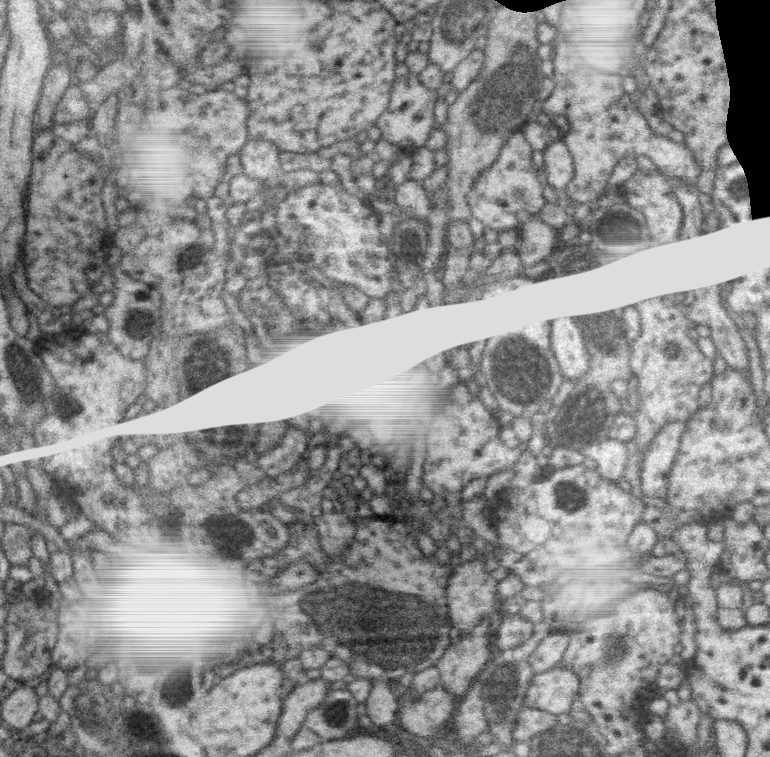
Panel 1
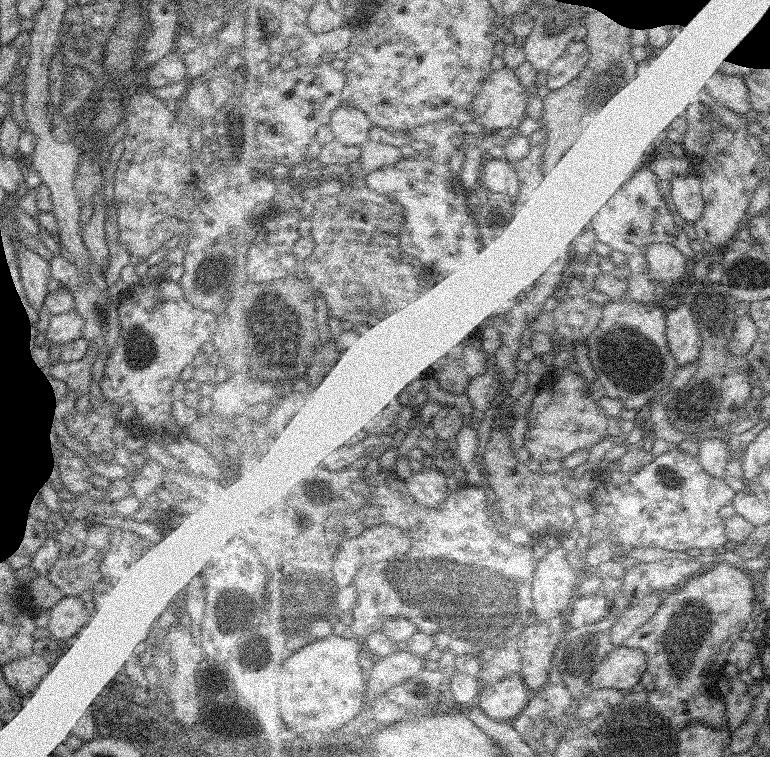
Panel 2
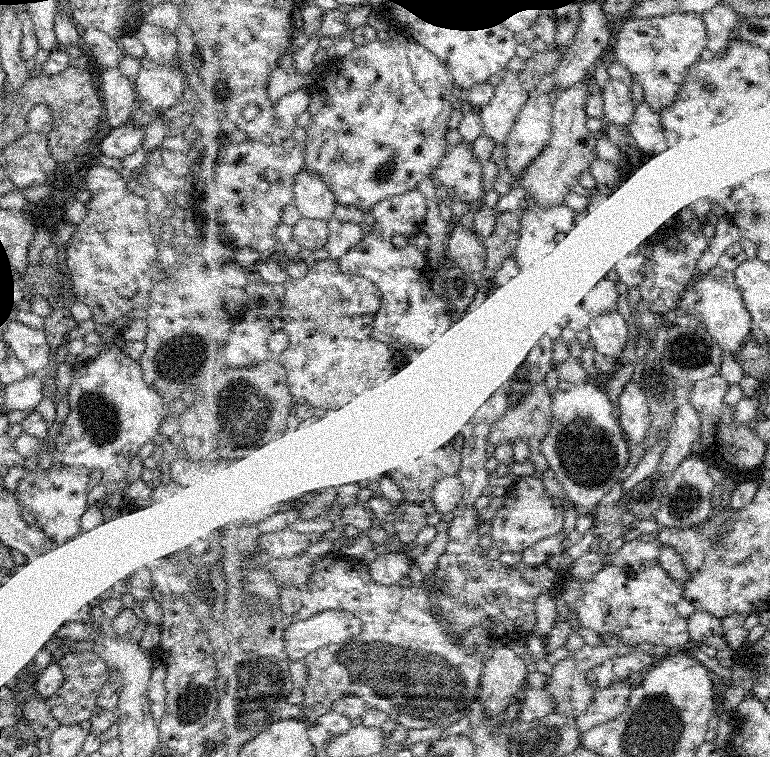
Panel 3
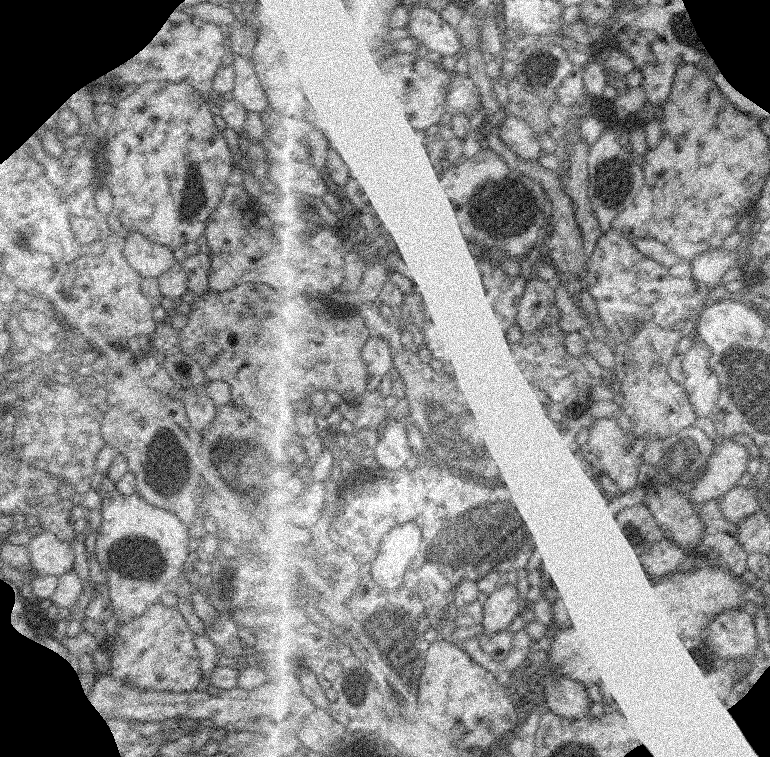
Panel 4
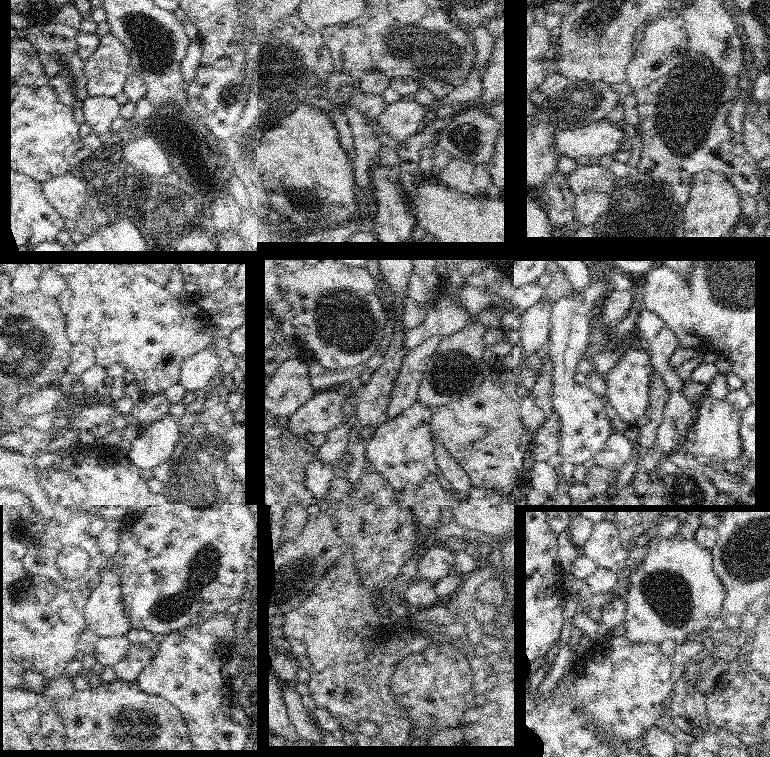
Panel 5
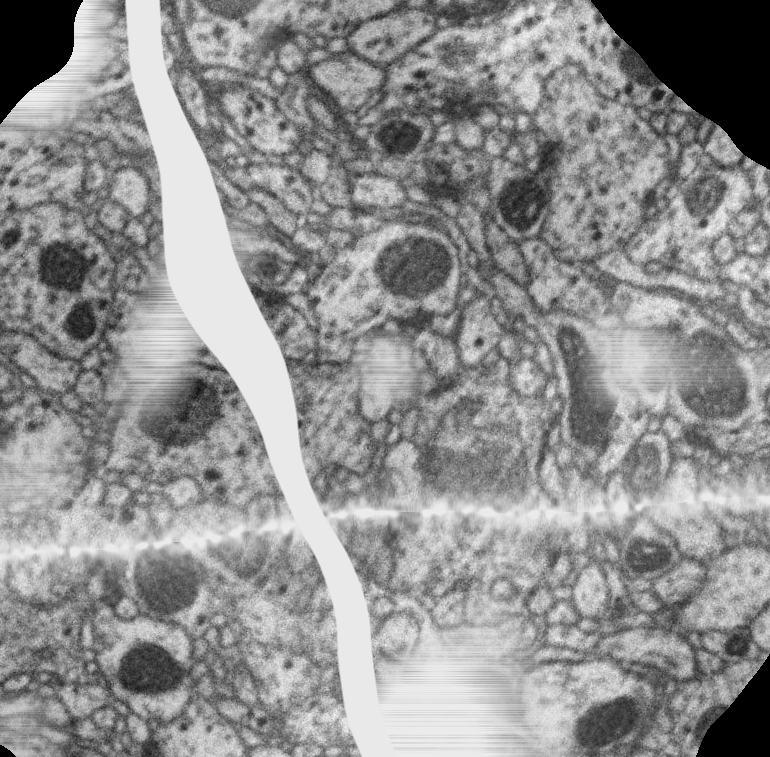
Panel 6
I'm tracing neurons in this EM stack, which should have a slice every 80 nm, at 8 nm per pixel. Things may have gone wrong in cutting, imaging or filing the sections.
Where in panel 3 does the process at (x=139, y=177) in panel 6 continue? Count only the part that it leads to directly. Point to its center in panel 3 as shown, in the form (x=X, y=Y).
(x=498, y=119)

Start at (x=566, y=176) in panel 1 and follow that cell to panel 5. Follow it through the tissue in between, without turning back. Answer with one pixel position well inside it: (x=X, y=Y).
(x=629, y=383)

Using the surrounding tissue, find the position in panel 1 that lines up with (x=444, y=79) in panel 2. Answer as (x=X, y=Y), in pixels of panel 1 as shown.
(x=350, y=100)

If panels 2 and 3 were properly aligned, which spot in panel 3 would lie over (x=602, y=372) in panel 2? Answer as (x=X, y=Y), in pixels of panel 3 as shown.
(x=562, y=470)

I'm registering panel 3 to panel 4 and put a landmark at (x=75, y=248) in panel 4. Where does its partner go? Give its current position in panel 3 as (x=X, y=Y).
(x=258, y=134)

